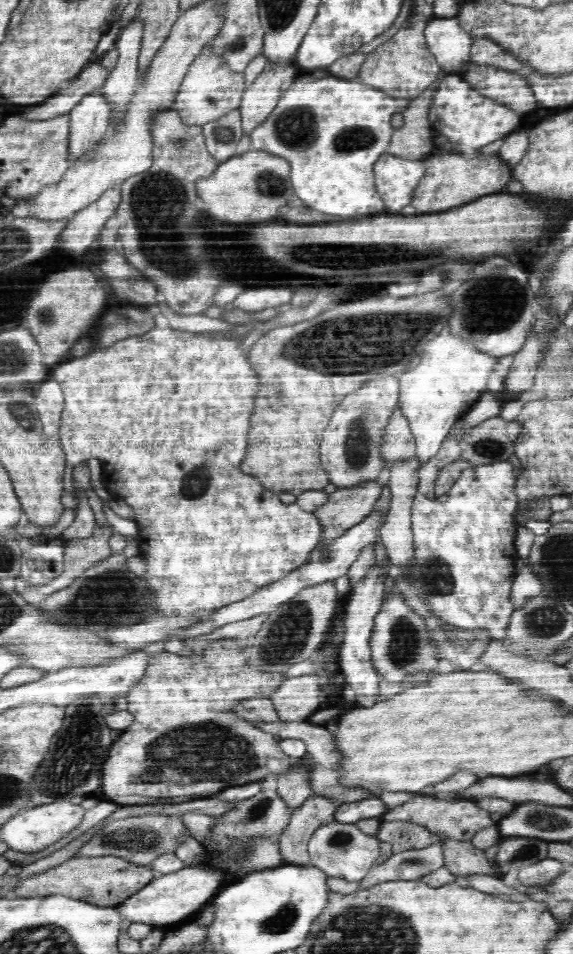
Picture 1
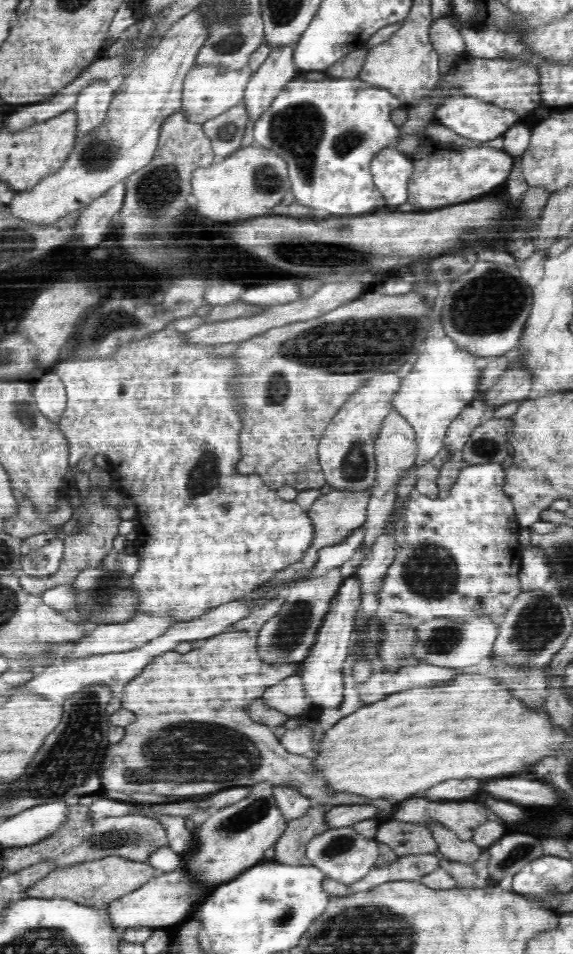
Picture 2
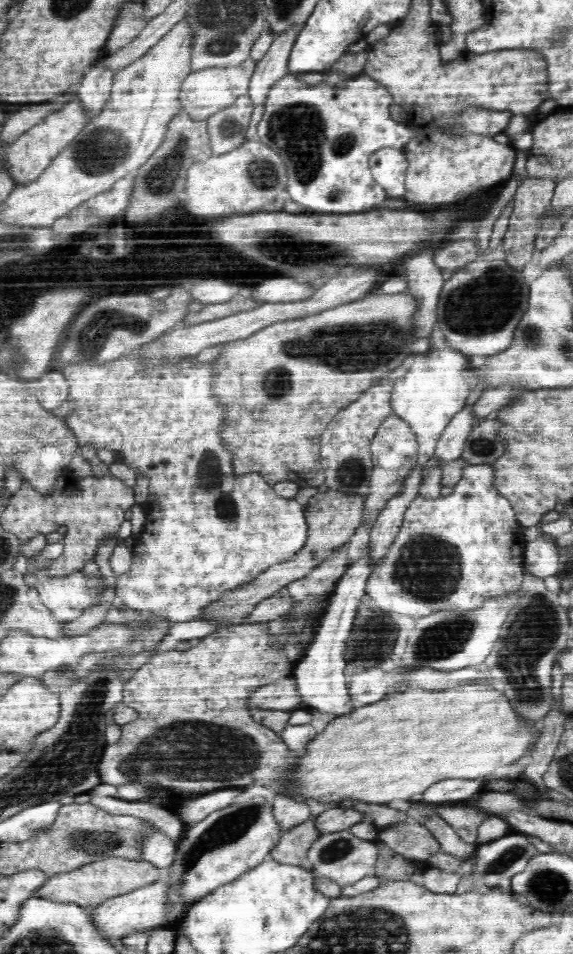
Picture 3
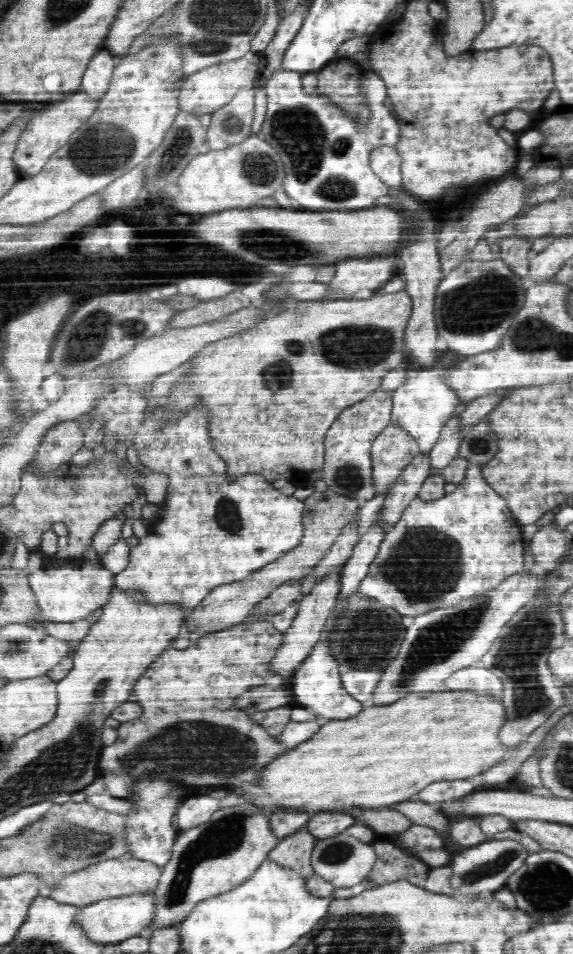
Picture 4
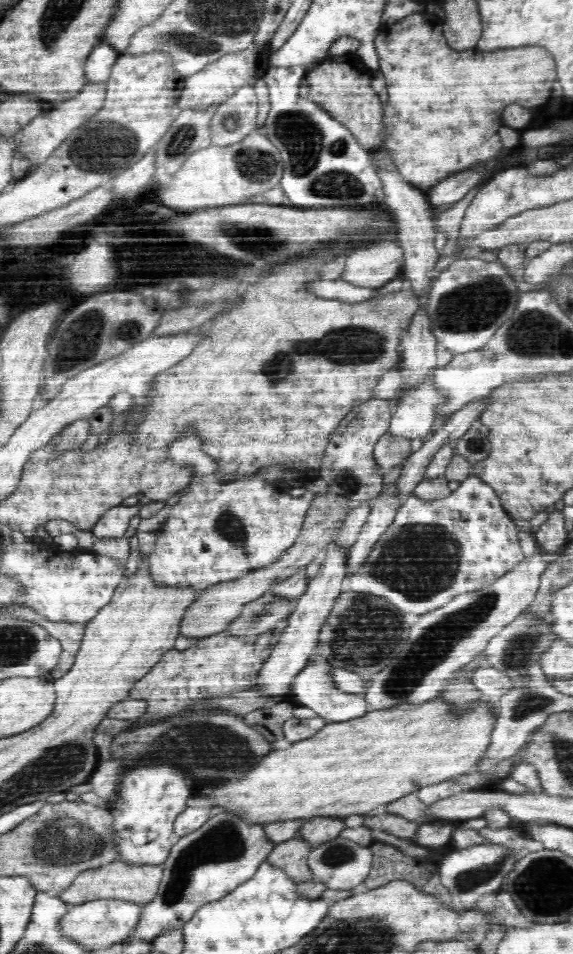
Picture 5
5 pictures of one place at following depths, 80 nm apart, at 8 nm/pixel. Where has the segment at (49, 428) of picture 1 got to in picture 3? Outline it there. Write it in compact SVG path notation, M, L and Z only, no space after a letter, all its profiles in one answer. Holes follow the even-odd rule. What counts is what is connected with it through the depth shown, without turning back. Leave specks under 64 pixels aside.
M52 370L31 385L32 396L39 400L44 410L52 412L69 398L69 384L60 370Z

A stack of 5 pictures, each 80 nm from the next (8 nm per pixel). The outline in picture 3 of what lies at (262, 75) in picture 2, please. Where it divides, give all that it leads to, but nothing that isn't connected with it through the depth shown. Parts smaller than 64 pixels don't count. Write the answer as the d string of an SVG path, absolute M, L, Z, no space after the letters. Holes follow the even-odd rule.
M290 28L286 33L274 38L268 52L264 58L255 66L252 78L249 80L249 89L247 93L252 97L254 106L265 104L267 93L270 92L270 86L280 77L286 76L290 72L288 69L288 60L292 46L298 39L301 29Z

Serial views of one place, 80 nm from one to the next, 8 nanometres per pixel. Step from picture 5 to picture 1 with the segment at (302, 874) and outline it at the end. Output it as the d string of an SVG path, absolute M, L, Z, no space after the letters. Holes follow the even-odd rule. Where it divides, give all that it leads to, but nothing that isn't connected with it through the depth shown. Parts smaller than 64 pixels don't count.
M310 795L293 810L288 826L276 837L280 855L286 864L310 865L307 852L310 837L318 827L334 822L338 802L331 802L322 795Z

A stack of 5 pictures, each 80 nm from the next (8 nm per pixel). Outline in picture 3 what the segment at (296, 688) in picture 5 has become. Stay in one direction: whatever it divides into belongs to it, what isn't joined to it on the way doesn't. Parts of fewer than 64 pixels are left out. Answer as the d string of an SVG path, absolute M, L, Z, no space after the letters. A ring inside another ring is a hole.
M365 549L366 555L362 556L360 560L355 563L348 564L346 572L342 574L342 578L338 580L334 590L327 602L325 613L323 614L319 626L316 630L316 636L305 650L304 656L295 662L293 668L294 679L296 679L296 686L300 693L301 699L305 707L320 711L320 713L335 714L336 717L348 716L348 712L354 712L356 709L353 706L348 706L350 702L349 685L344 677L344 667L346 666L346 659L343 658L343 650L348 641L349 633L351 632L351 625L354 624L355 610L358 609L358 604L366 599L366 584L368 578L372 573L372 566L370 562L370 553Z

